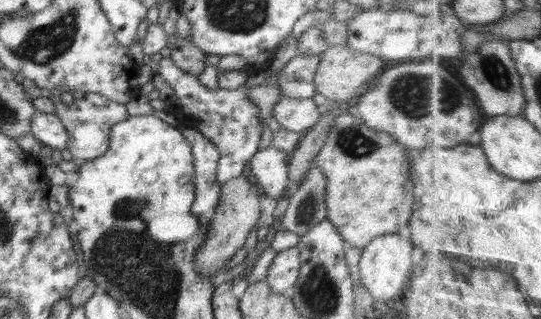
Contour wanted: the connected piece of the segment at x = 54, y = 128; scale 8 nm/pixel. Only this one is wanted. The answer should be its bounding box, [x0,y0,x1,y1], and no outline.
[29,110,68,151]

